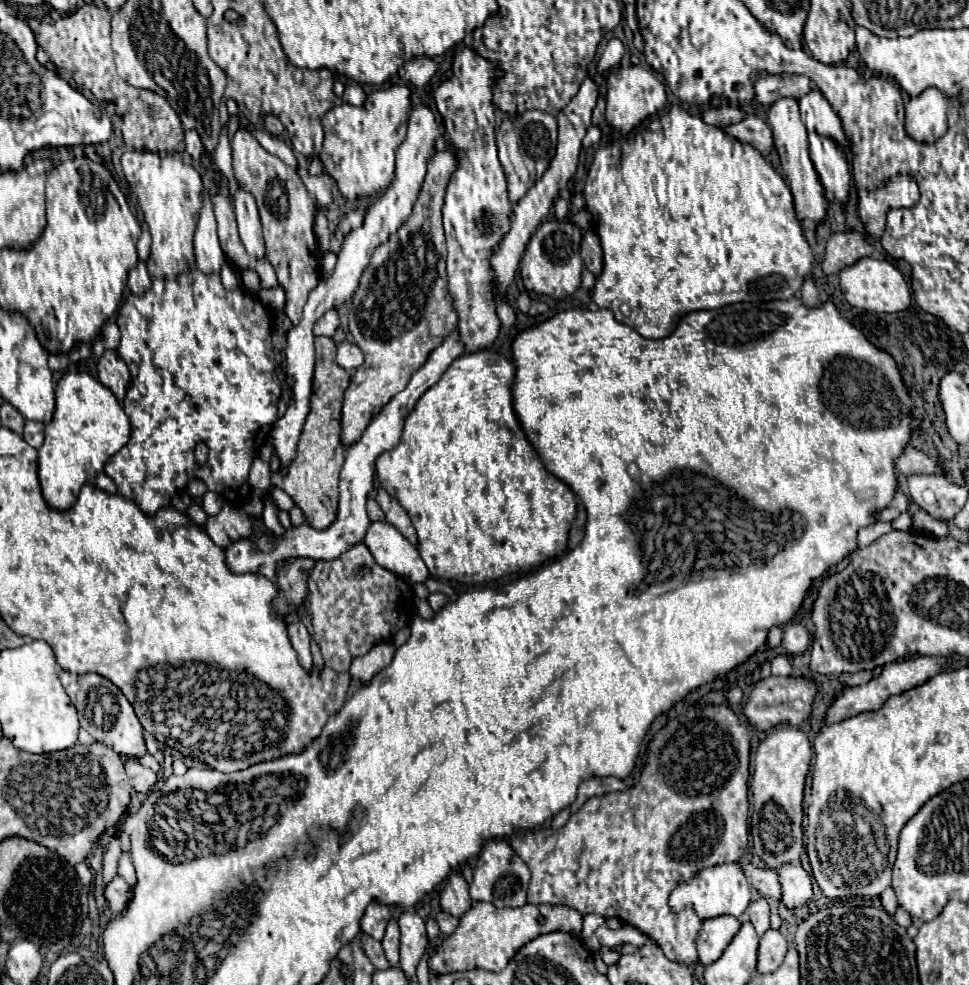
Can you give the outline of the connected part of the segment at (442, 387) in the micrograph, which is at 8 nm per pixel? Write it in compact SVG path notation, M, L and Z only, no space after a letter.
M478 350L478 352L458 356L450 364L450 368L444 372L444 376L432 388L428 388L424 392L424 396L416 402L414 410L410 412L410 416L404 422L404 432L402 432L400 444L376 458L378 482L408 512L408 516L410 516L410 520L416 528L416 534L418 534L418 552L420 552L424 564L428 566L428 570L434 578L456 580L456 582L464 582L464 584L484 584L484 582L498 580L498 578L512 574L512 572L528 572L528 570L538 568L540 564L544 564L552 558L558 558L566 552L568 530L570 530L570 526L576 518L576 496L564 482L558 482L558 478L554 478L544 468L540 456L536 454L536 450L528 442L528 438L526 438L526 434L524 434L524 430L518 422L518 416L514 412L514 404L512 404L514 376L516 376L514 364L498 352Z

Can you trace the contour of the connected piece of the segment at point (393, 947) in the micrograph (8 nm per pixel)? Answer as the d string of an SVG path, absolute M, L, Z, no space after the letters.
M392 918L388 922L388 928L386 928L386 934L382 938L382 946L384 946L384 952L386 952L386 958L392 966L398 966L398 948L400 948L400 930L398 930L398 920Z

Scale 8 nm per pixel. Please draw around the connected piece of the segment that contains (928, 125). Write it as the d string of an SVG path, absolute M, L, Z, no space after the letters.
M926 88L906 104L906 132L918 142L936 142L948 130L946 98L938 88Z

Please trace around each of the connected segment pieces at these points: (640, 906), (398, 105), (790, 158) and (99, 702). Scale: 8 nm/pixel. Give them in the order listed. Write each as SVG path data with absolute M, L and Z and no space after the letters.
M726 704L720 706L694 706L690 708L684 716L670 720L660 732L654 734L652 742L650 742L650 754L648 754L648 762L642 770L642 780L634 786L628 788L624 792L612 792L612 794L604 794L602 798L590 798L576 814L570 816L570 820L560 828L560 830L552 830L552 828L544 828L544 830L534 830L534 832L526 832L526 834L518 834L512 838L510 846L512 850L528 864L530 868L530 888L528 888L528 902L538 906L538 904L566 904L570 908L576 908L582 916L586 914L600 914L604 918L620 918L622 922L638 928L640 932L644 932L648 938L652 938L664 952L664 956L668 960L680 962L690 966L692 962L698 960L696 954L696 946L694 940L698 936L700 928L700 920L696 918L696 914L692 910L684 910L680 914L674 914L668 908L668 896L674 890L674 886L688 882L696 870L708 868L708 866L716 866L716 864L724 864L724 862L738 862L740 856L746 852L748 848L748 779L750 776L750 732L748 732L748 724L744 720L740 720L736 716L736 712L732 708L728 708Z
M390 86L368 94L366 104L342 104L324 114L324 148L320 160L326 172L336 180L338 190L348 200L384 192L394 180L394 152L404 140L410 110L410 90L406 86Z
M780 98L778 102L772 104L768 112L768 126L772 128L774 134L774 146L778 150L782 168L786 172L786 180L790 186L790 192L794 196L794 208L796 208L796 218L804 224L810 220L814 226L824 224L826 212L830 206L830 200L826 196L826 190L818 178L818 172L814 170L814 164L808 154L808 138L806 138L806 126L800 120L798 112L798 100L796 98Z
M62 670L60 680L62 680L62 686L64 686L66 694L70 696L72 704L78 710L80 726L84 730L88 730L94 736L94 740L106 744L114 752L128 756L128 758L138 758L146 752L144 736L142 736L144 730L142 730L142 726L134 714L132 704L126 700L126 696L120 692L120 688L116 688L110 680L106 680L98 674L76 676L76 674Z

